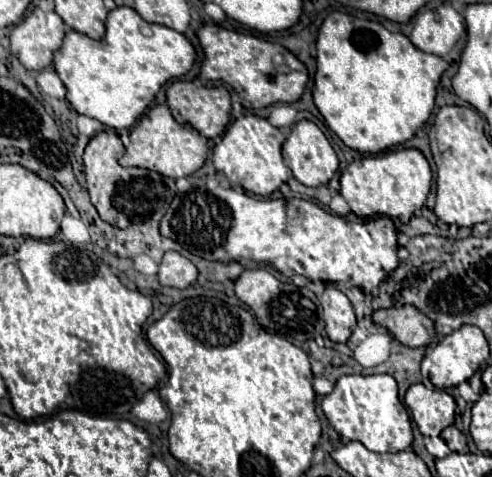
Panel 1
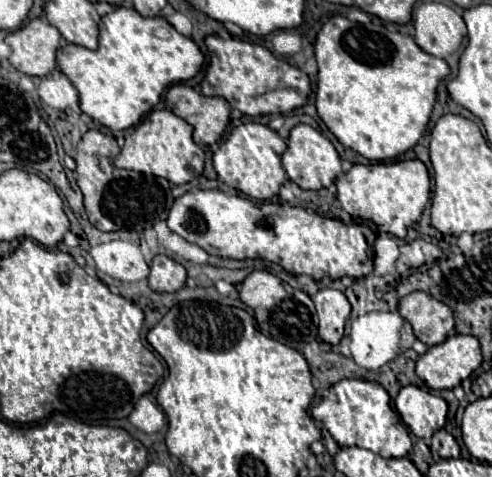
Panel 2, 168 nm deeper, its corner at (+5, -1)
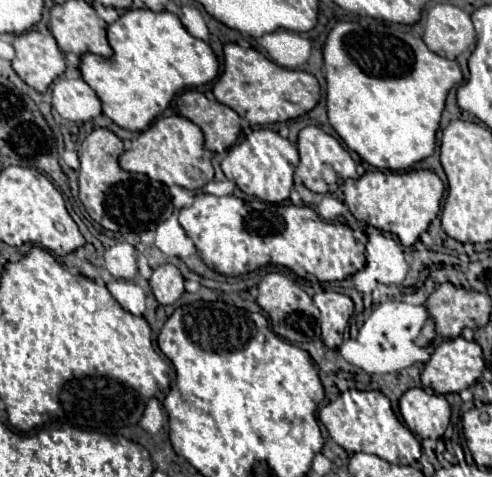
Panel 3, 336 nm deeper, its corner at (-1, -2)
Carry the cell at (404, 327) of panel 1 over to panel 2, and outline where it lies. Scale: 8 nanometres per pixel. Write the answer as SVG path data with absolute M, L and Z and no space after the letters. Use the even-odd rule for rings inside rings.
M414 291L404 297L398 311L412 323L416 337L428 347L442 343L454 329L454 311L424 291Z

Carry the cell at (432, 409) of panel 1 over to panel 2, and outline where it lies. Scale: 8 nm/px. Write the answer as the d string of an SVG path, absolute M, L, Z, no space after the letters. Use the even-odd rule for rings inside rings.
M414 385L400 389L394 407L406 427L420 439L430 439L432 433L442 429L446 423L446 401Z

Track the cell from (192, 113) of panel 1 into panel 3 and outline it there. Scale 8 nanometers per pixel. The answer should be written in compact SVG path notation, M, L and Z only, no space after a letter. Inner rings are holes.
M184 90L176 104L184 118L200 126L204 132L204 146L208 150L224 152L236 142L242 118L232 108L216 100L208 100L196 90Z

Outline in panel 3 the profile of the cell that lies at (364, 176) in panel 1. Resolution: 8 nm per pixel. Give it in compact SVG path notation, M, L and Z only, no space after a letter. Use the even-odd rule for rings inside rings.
M426 168L392 172L392 170L370 170L356 180L342 184L344 202L356 220L368 222L382 232L390 232L400 238L402 246L412 246L422 232L428 230L430 222L440 212L440 200L444 196L442 180Z

